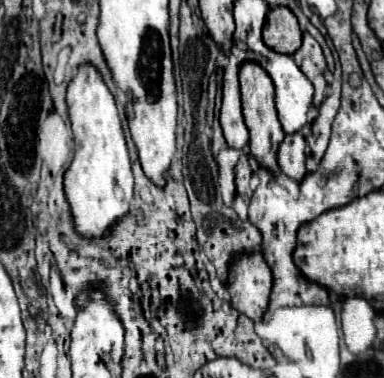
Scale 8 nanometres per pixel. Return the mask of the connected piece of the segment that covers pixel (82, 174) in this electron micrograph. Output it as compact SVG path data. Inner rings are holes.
M81 63L67 87L67 107L75 139L75 157L65 173L65 195L83 237L99 237L129 213L133 201L133 173L125 133L113 93L93 63Z

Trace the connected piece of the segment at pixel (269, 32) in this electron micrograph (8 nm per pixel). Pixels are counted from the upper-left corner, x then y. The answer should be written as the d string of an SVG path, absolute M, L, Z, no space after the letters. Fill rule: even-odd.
M273 7L263 27L263 41L277 53L293 55L301 47L301 29L297 17L287 7Z

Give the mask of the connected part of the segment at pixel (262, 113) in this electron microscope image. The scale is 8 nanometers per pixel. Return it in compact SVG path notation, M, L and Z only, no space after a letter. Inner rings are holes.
M245 61L239 69L239 83L241 83L241 101L243 101L243 115L245 115L245 125L249 129L251 141L249 141L249 151L257 157L257 161L271 169L275 175L279 173L279 165L277 165L277 147L283 141L285 133L281 129L281 123L277 119L277 111L275 111L275 87L271 77L265 73L265 69L261 65L257 65L255 61Z

